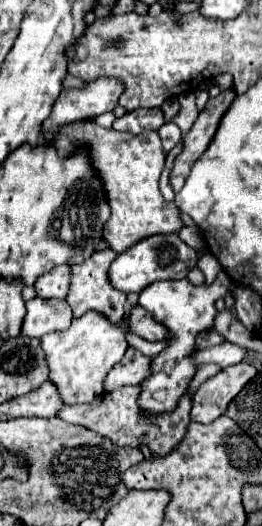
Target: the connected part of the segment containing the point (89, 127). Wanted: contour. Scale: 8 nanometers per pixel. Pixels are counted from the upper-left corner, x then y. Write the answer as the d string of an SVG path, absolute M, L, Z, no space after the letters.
M73 122L59 134L45 138L59 148L61 156L69 156L69 152L81 142L91 148L91 162L105 182L111 206L111 218L105 224L105 240L109 242L109 248L125 252L129 246L141 242L141 238L149 238L153 234L179 234L183 228L181 210L173 202L167 202L159 192L159 176L165 168L165 150L157 132L127 134L113 128L101 128L95 122Z

